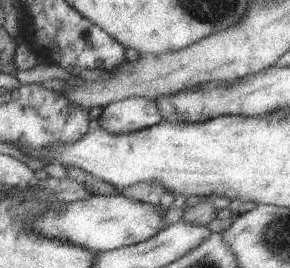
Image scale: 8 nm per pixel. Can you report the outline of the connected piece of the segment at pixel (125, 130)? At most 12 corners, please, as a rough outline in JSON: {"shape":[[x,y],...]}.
{"shape":[[130,97],[105,106],[98,117],[110,134],[160,124],[153,100]]}

